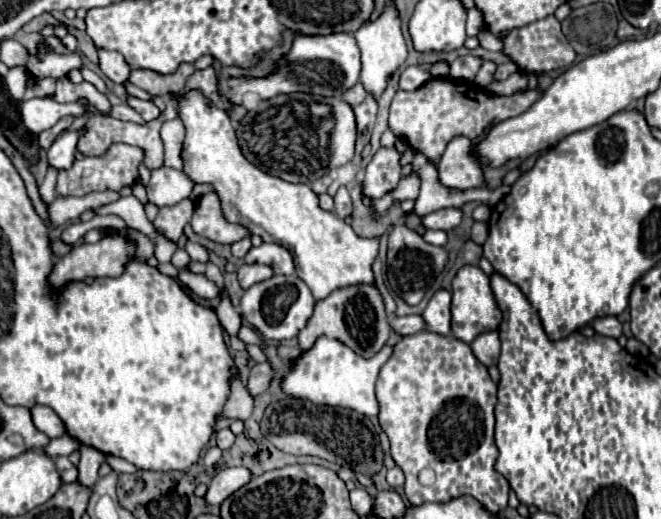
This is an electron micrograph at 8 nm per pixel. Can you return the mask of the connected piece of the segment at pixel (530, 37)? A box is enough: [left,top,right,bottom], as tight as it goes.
[500,14,576,74]

